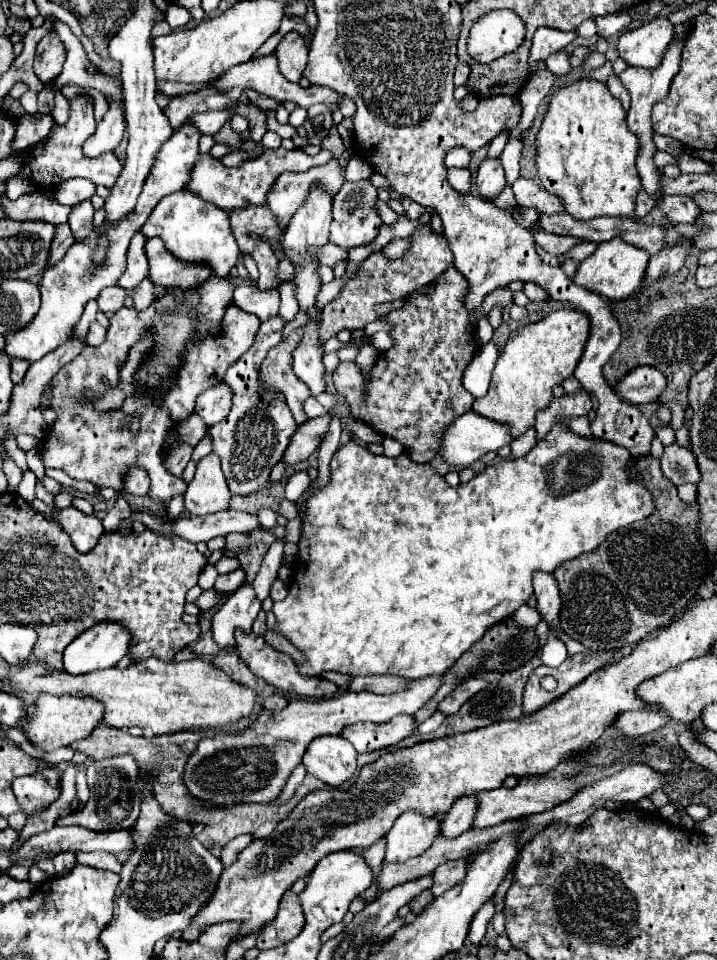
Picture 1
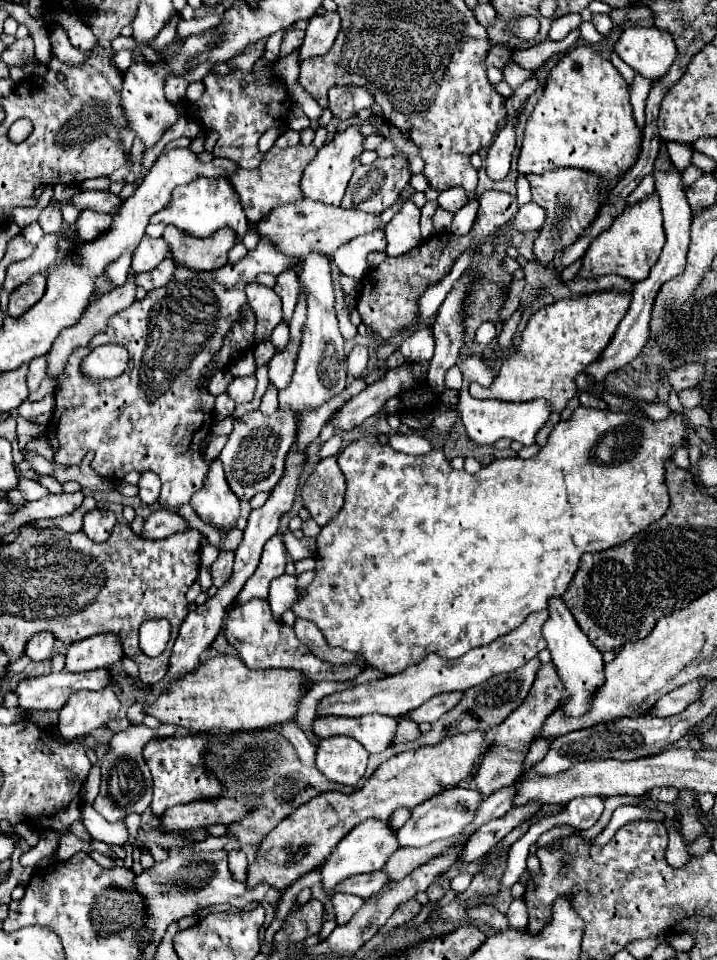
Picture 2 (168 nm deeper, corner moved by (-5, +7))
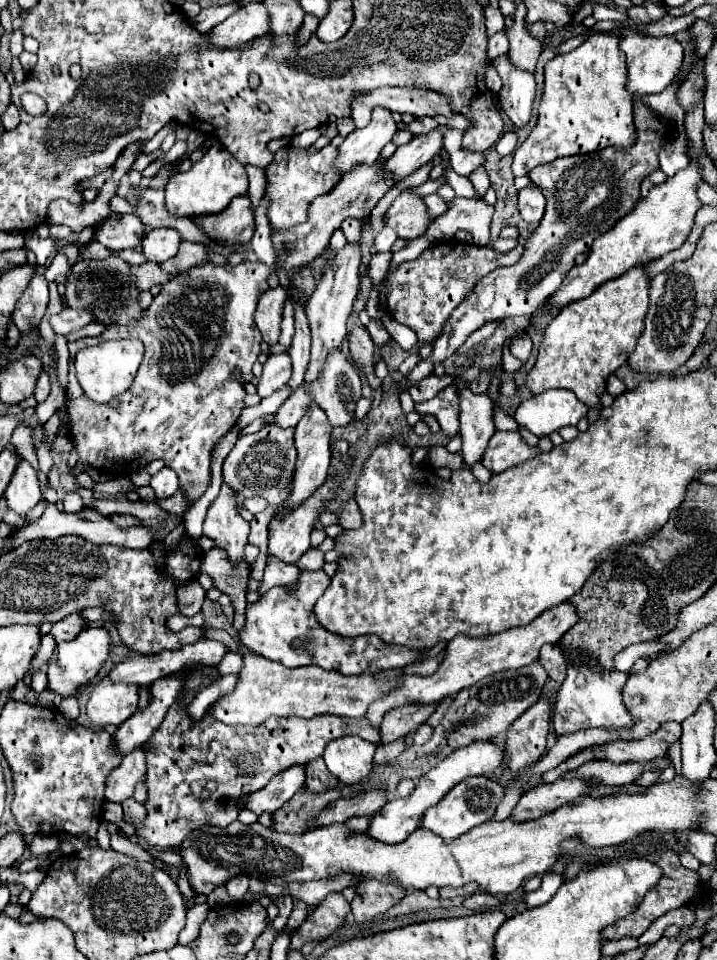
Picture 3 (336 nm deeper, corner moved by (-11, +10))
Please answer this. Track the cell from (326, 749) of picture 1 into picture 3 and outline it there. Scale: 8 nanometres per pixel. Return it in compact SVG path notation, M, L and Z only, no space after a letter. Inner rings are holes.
M340 737L326 745L324 761L328 771L342 783L358 783L372 771L376 745L360 737Z

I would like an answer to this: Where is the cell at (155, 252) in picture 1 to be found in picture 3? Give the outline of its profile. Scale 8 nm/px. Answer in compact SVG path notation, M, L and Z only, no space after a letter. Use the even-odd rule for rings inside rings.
M236 197L224 213L216 217L192 217L192 221L214 241L226 247L246 245L254 233L254 217L248 197Z

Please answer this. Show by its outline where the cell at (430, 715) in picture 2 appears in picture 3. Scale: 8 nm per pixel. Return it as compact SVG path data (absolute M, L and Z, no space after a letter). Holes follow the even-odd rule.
M440 703L432 705L404 705L400 709L392 709L384 715L384 721L380 725L382 729L382 743L396 741L398 737L408 735L412 729L422 725L436 709Z

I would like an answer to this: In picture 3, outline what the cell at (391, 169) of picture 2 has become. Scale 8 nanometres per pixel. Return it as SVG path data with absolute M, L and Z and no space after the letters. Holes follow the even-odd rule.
M436 127L428 135L414 137L406 145L400 145L392 157L384 161L384 173L392 175L394 185L400 183L404 177L412 175L420 167L424 167L434 155L442 149L442 131L446 127Z

